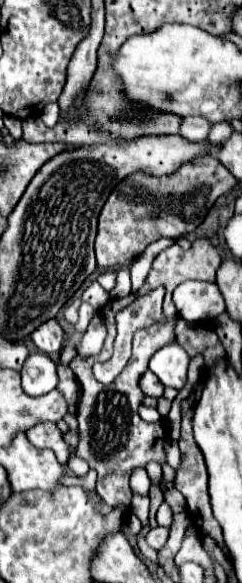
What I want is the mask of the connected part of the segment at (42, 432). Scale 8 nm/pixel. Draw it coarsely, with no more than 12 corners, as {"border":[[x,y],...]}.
{"border":[[41,422],[27,430],[37,448],[53,450],[67,466],[69,446],[55,422]]}

